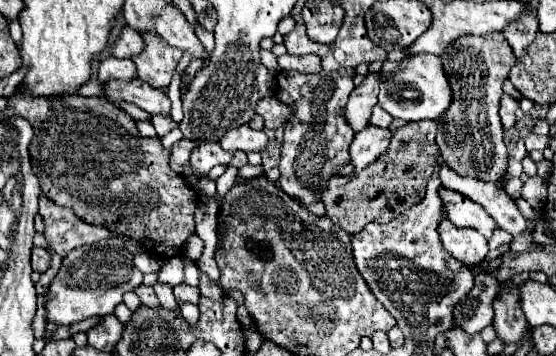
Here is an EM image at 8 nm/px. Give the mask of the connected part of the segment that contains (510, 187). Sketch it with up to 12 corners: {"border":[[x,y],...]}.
{"border":[[511,177],[505,183],[505,191],[511,199],[521,197],[523,181]]}

